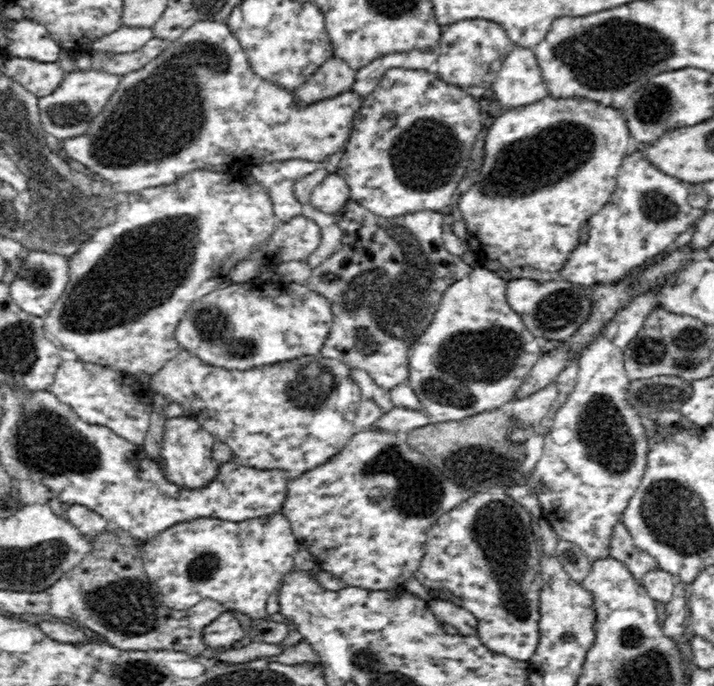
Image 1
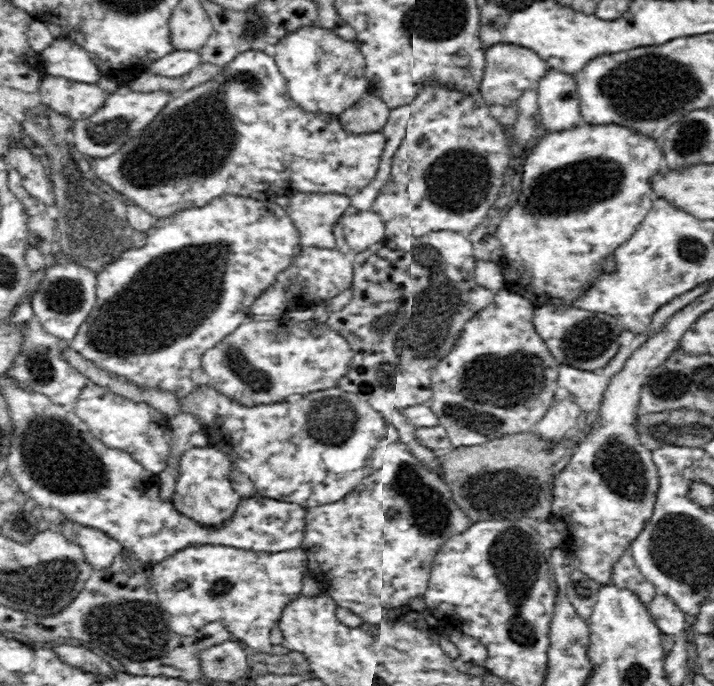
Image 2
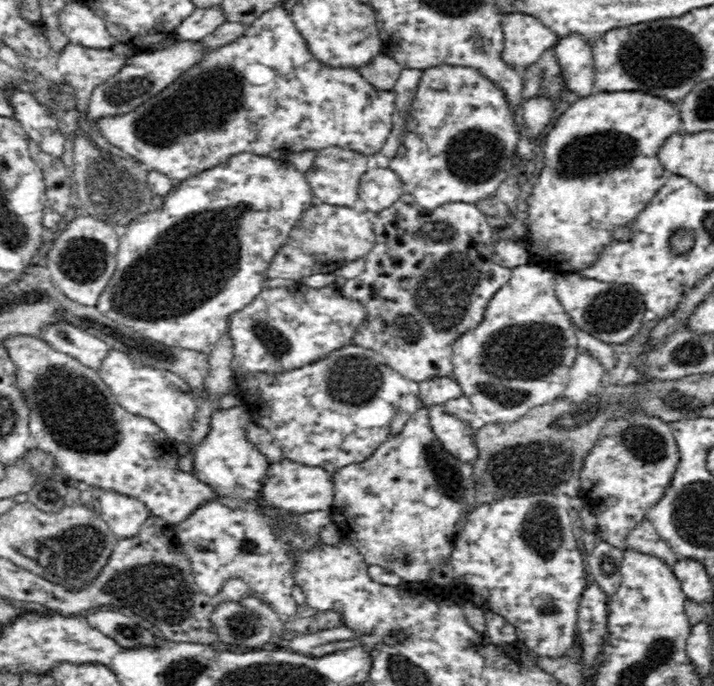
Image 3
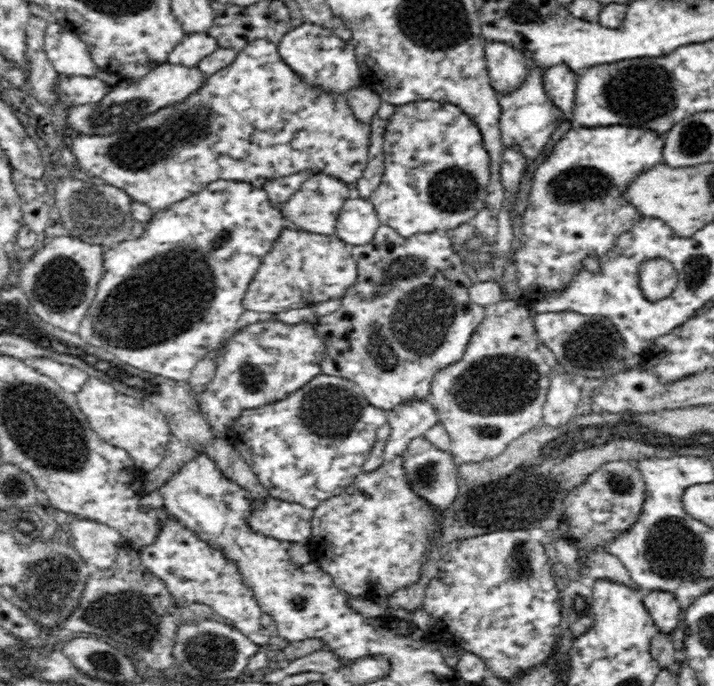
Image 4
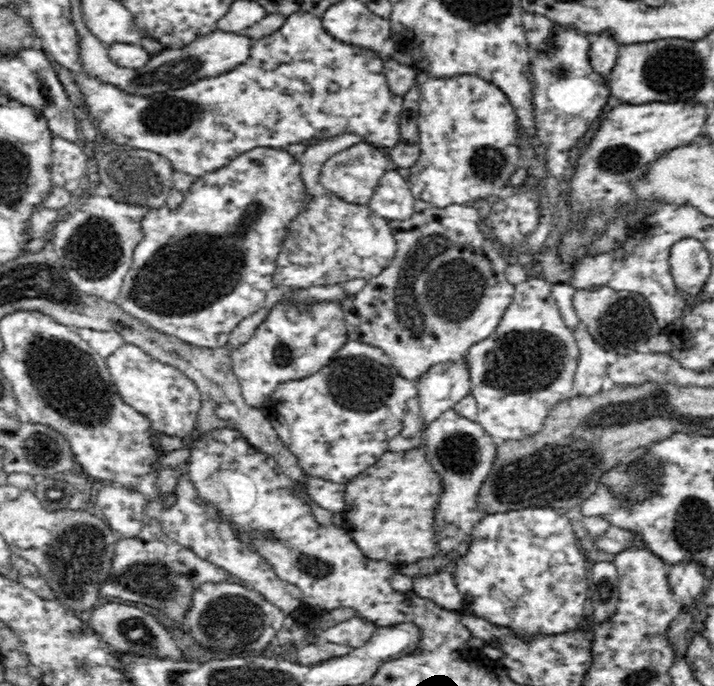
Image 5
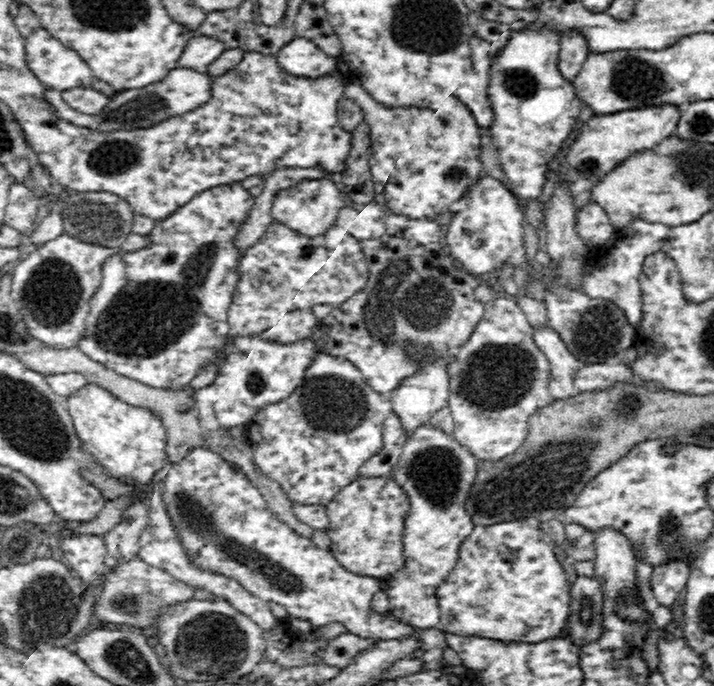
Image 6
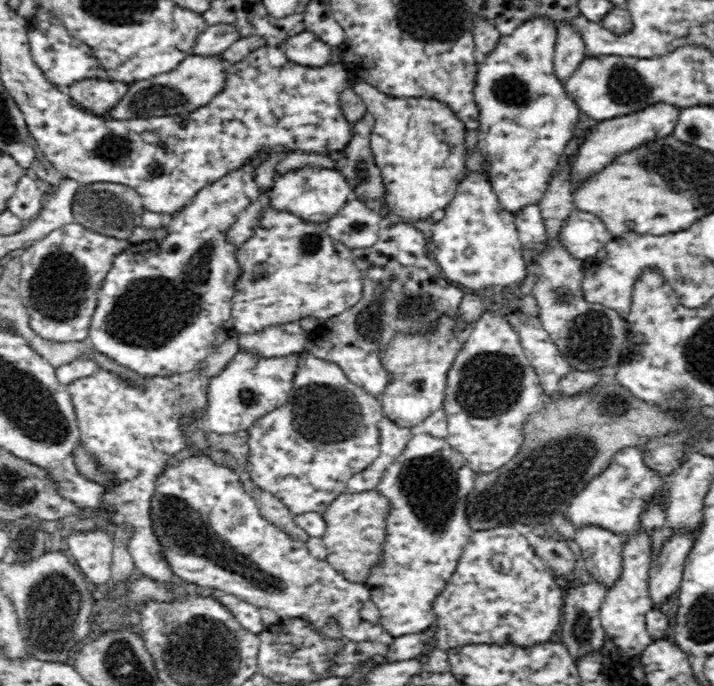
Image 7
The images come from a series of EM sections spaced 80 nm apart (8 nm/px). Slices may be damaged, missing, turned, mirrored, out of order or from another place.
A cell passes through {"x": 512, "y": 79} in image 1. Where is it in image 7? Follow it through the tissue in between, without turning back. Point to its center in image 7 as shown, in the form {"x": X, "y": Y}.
{"x": 570, "y": 51}

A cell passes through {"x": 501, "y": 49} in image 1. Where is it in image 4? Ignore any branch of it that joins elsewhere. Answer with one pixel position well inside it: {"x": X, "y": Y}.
{"x": 508, "y": 69}

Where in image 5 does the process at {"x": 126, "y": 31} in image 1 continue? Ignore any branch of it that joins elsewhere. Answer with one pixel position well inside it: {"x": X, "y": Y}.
{"x": 243, "y": 14}

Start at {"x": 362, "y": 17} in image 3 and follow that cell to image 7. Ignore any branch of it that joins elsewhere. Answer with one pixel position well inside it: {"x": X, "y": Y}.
{"x": 305, "y": 48}

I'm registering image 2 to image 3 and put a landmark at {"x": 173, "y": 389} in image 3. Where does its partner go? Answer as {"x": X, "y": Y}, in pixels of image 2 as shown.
{"x": 150, "y": 426}

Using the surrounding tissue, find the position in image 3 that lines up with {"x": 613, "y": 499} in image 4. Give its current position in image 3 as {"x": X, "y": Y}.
{"x": 638, "y": 462}

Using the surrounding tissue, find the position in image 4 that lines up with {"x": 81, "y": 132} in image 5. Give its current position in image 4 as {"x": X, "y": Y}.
{"x": 43, "y": 168}

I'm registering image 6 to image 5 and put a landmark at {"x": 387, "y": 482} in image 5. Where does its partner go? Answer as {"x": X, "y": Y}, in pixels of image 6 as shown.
{"x": 365, "y": 500}

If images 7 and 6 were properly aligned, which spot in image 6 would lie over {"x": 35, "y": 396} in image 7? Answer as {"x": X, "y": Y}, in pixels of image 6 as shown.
{"x": 28, "y": 405}

